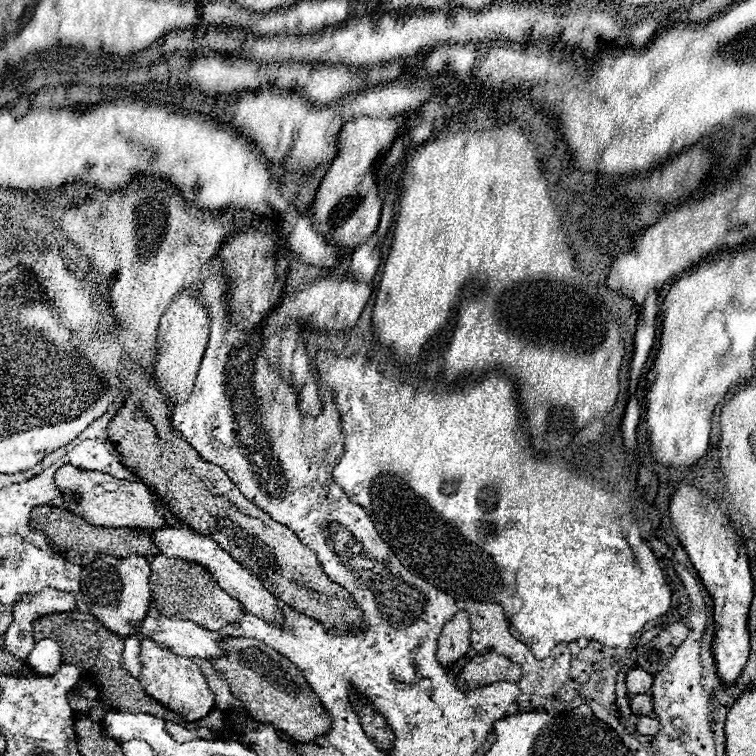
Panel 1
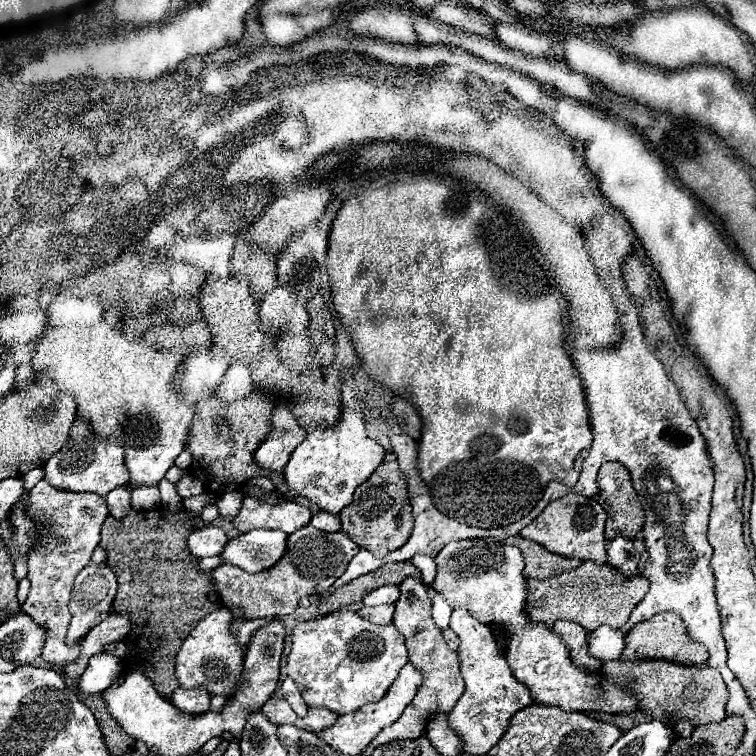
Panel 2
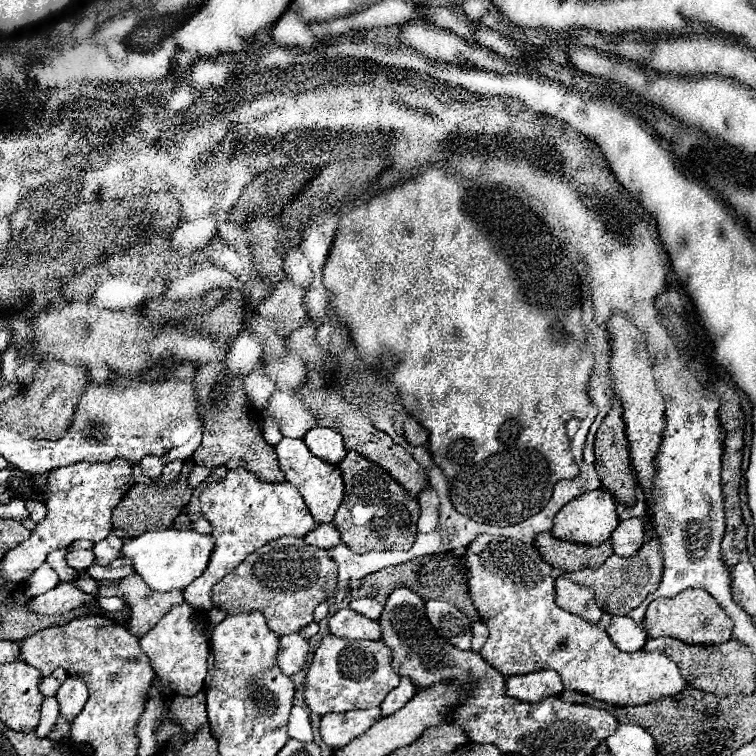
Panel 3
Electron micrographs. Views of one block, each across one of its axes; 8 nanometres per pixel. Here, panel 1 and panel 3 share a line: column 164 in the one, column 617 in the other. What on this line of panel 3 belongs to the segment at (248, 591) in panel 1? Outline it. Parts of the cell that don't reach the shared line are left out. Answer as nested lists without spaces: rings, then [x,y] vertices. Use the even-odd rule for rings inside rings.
[[[638,518],[620,522],[620,526],[610,536],[616,556],[634,556],[644,544],[644,524]]]

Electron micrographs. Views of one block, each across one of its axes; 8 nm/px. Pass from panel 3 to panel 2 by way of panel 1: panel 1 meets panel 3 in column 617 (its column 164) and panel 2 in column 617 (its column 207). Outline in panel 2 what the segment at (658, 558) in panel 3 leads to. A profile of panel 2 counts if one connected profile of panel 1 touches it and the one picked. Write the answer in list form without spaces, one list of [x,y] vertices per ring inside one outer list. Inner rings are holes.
[[[582,562],[572,572],[564,572],[560,576],[548,580],[530,580],[528,582],[528,598],[526,610],[532,620],[542,620],[552,626],[556,620],[574,620],[582,624],[588,632],[602,624],[610,624],[612,628],[622,628],[632,612],[632,608],[646,596],[650,590],[650,582],[644,576],[622,576],[610,564],[594,564]]]

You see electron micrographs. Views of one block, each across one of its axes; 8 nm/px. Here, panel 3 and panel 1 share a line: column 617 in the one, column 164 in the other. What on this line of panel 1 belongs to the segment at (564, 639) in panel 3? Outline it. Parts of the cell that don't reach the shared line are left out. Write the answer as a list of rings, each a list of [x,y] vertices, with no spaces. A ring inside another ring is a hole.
[[[142,638],[140,642],[140,660],[142,660],[142,674],[140,682],[148,696],[154,696],[154,700],[166,704],[170,710],[184,710],[188,718],[198,720],[206,716],[214,708],[214,694],[206,684],[206,678],[202,676],[200,668],[194,660],[176,656],[170,648],[162,648],[150,638]]]

